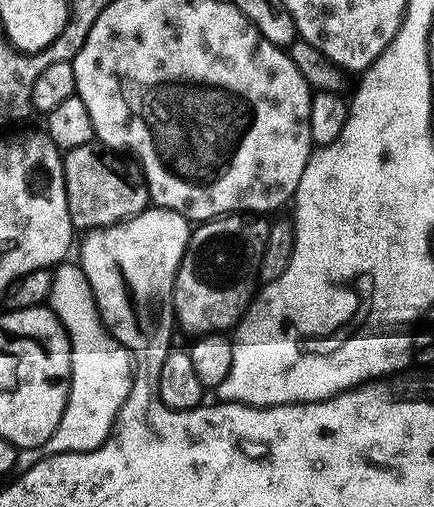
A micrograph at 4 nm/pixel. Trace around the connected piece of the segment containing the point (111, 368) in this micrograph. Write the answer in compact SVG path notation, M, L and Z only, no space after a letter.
M65 260L52 270L50 296L46 303L48 309L56 313L56 318L68 333L72 345L72 385L68 387L68 403L62 412L62 420L58 428L39 448L20 450L16 456L16 470L23 472L38 464L50 454L83 454L85 450L97 450L112 432L118 412L126 400L132 387L132 355L111 332L104 327L100 319L100 309L96 307L96 297L90 288L90 280L86 280L86 272L72 260Z

